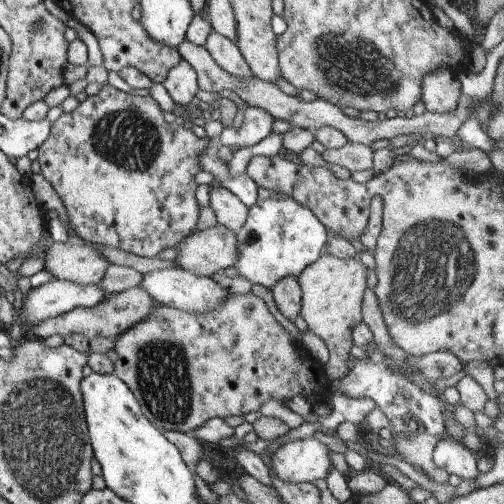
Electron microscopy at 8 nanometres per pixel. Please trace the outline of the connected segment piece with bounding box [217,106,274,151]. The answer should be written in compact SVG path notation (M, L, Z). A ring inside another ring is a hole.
M247 106L240 128L223 127L217 142L224 151L237 148L237 146L241 148L241 146L248 147L257 144L260 140L273 134L271 132L273 120L274 118L266 110Z

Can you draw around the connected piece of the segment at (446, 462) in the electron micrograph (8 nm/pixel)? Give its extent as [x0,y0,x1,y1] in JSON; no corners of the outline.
[432,438,478,481]

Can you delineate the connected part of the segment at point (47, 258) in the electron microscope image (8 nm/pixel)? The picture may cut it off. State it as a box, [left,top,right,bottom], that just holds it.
[43,240,108,285]

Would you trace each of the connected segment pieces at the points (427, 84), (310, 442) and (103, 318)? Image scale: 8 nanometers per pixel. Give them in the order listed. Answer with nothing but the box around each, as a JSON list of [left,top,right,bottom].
[[420,67,461,112],[270,436,333,483],[22,285,158,340]]

